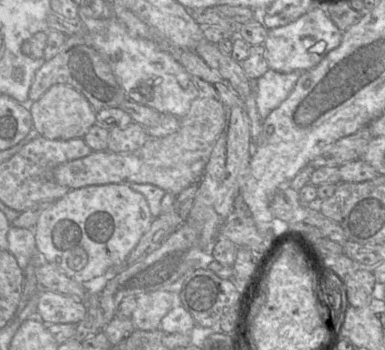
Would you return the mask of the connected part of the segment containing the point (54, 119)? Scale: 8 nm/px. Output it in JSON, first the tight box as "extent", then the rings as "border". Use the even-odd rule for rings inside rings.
{"extent":[30,84,96,140],"border":[[[66,84],[52,86],[30,109],[33,128],[41,137],[50,140],[83,138],[96,123],[96,114],[89,101],[76,89]]]}

